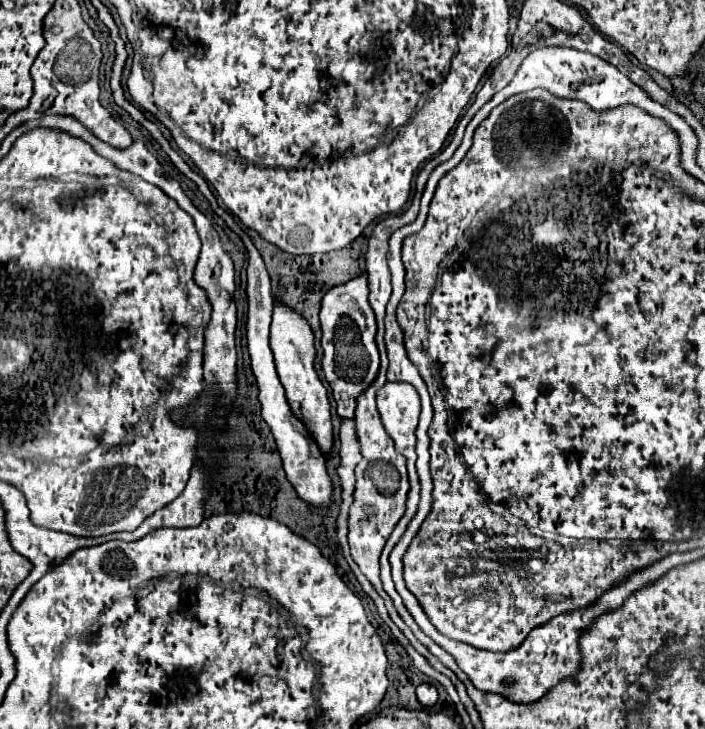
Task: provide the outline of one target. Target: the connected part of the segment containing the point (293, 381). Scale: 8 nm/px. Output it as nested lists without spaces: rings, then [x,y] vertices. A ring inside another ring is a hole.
[[[275,301],[273,307],[273,323],[271,323],[271,351],[275,355],[275,365],[279,379],[285,387],[285,395],[293,413],[307,425],[309,433],[317,441],[323,453],[327,453],[333,445],[333,431],[331,431],[331,405],[327,397],[327,389],[323,387],[317,371],[315,371],[315,335],[309,327],[309,321],[295,311],[293,307]]]

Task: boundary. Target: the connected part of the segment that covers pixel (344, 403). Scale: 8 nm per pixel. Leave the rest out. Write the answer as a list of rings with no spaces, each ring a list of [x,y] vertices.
[[[365,273],[357,275],[357,279],[349,279],[349,283],[331,287],[331,291],[325,293],[323,303],[321,303],[321,329],[323,329],[321,345],[323,345],[323,353],[325,353],[323,355],[323,373],[325,373],[327,383],[333,389],[333,397],[337,401],[337,413],[339,413],[339,417],[353,419],[357,395],[369,387],[369,383],[377,377],[377,371],[379,371],[379,351],[375,345],[377,325],[375,325],[375,313],[367,301],[367,275]]]

